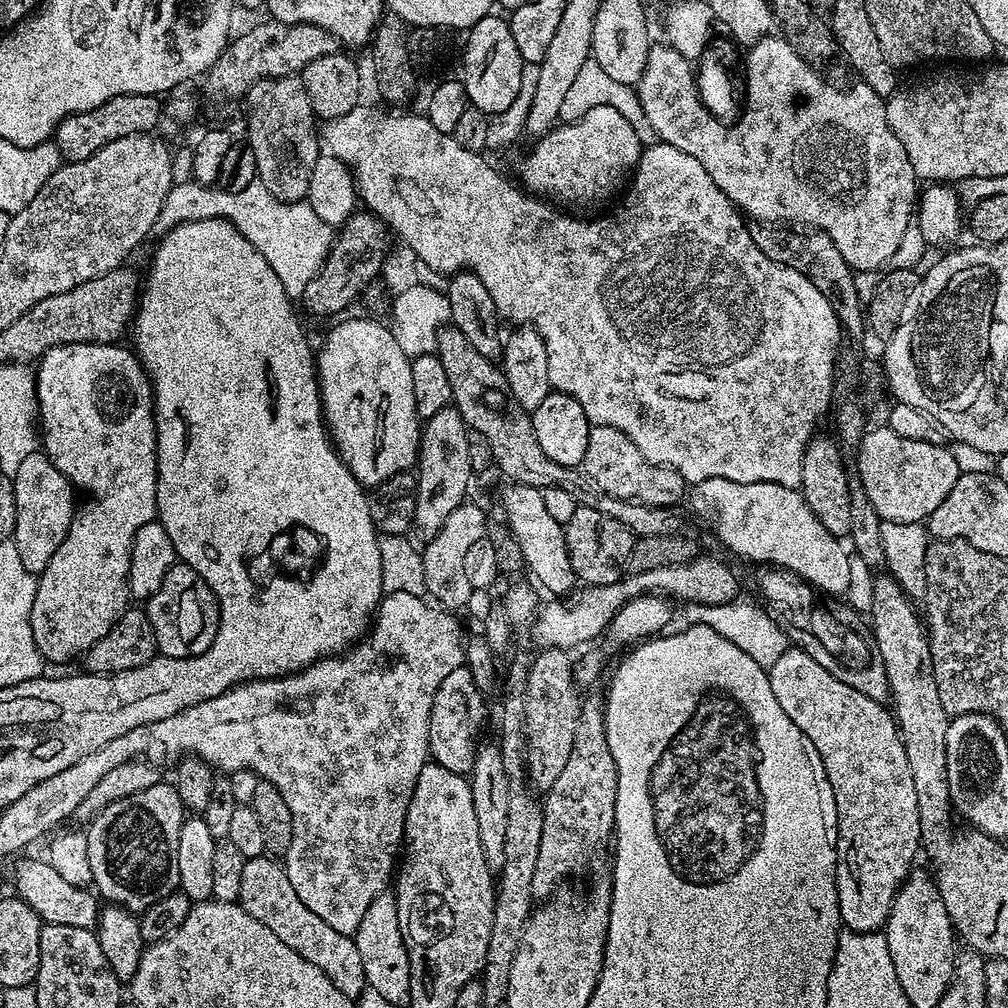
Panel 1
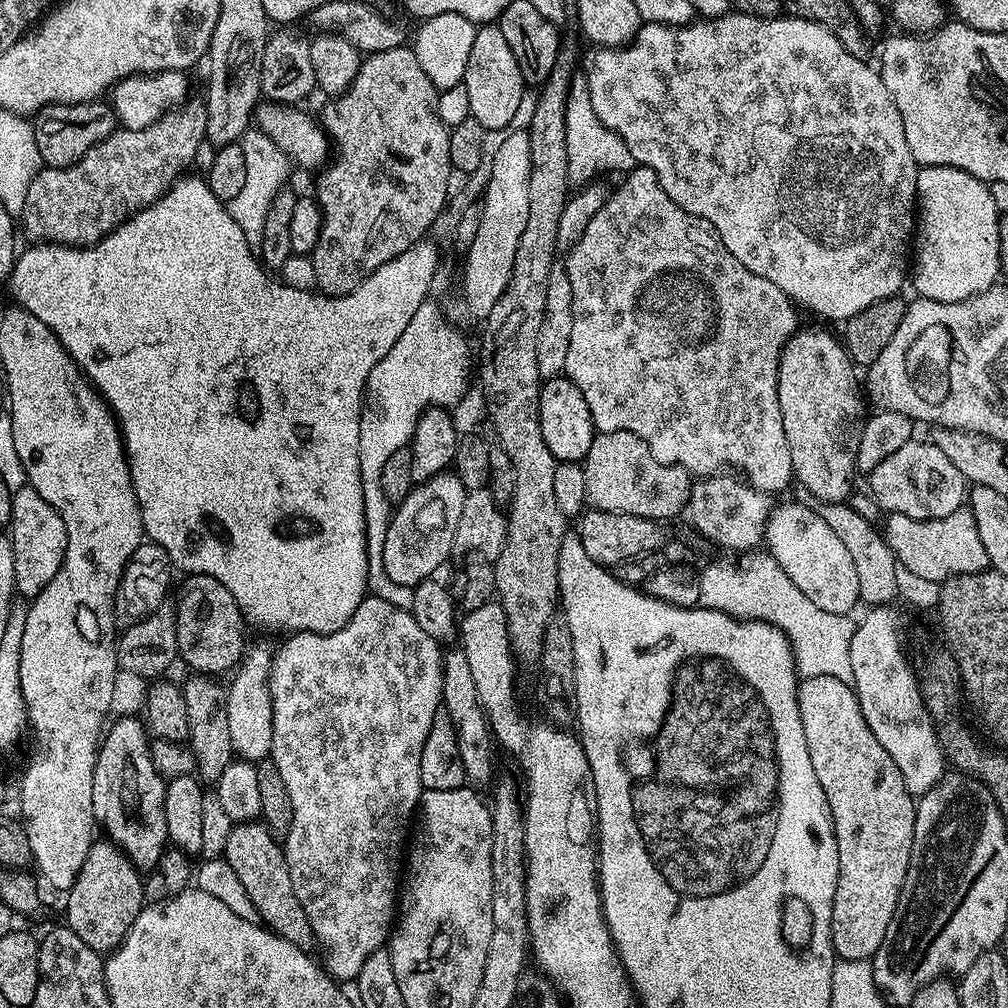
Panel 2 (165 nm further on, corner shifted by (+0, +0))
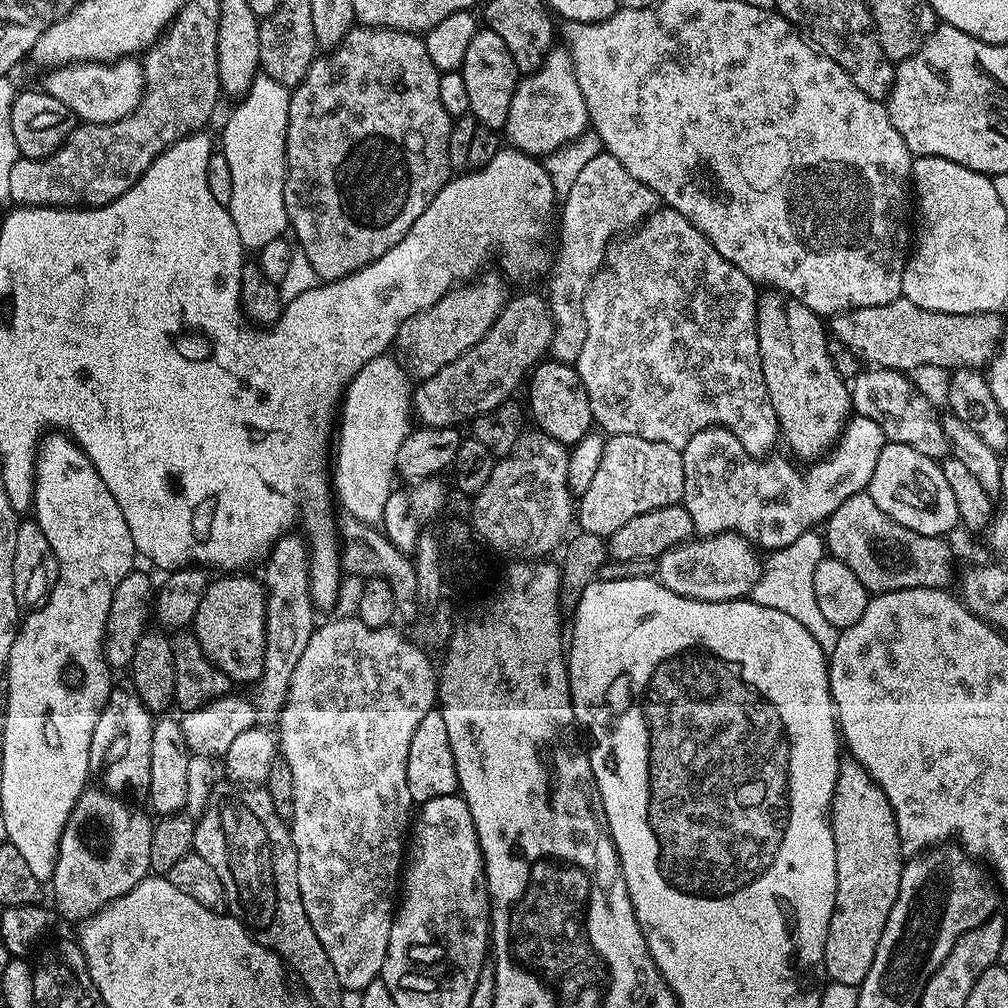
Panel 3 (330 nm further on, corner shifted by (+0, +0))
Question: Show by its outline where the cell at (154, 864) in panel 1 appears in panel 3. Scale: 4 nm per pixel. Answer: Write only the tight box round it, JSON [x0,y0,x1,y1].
[90,686,153,794]

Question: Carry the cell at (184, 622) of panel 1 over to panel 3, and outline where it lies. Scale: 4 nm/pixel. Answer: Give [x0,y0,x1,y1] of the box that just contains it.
[190,574,268,686]

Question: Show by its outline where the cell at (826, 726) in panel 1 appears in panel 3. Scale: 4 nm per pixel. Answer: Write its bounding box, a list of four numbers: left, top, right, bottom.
[824,758,906,986]

